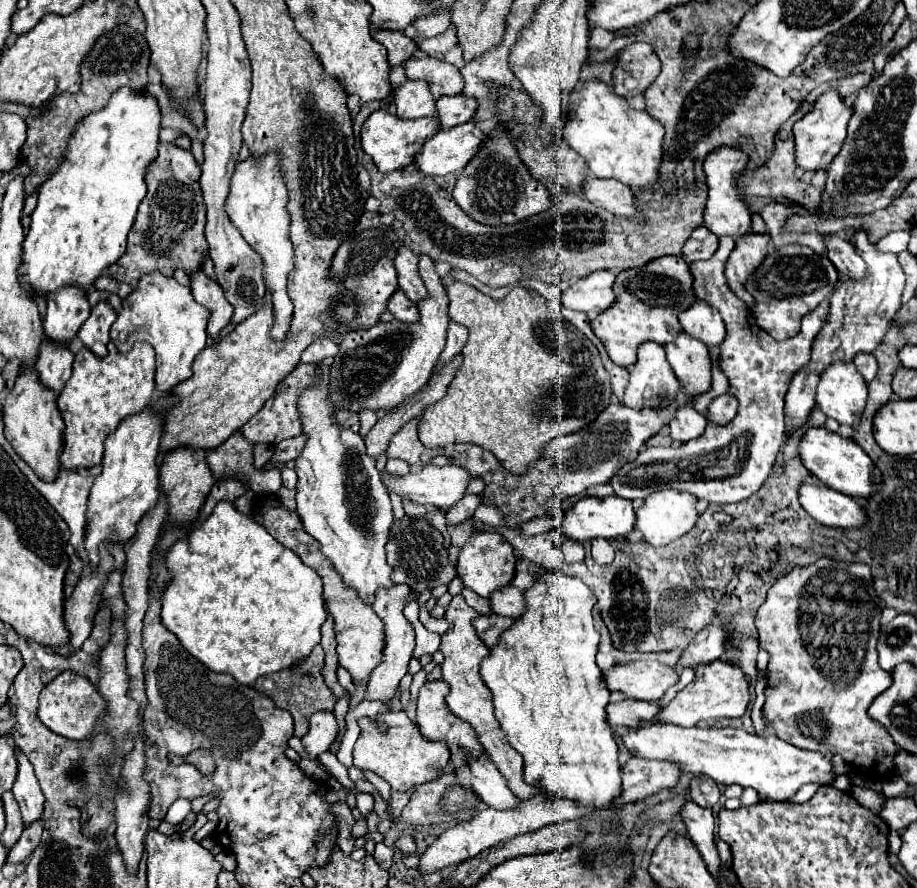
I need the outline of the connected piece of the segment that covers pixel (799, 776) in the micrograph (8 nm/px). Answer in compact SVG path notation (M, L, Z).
M651 724L647 728L637 728L637 730L627 730L625 734L621 734L621 740L625 744L625 748L631 752L631 756L635 758L645 758L645 760L671 760L681 764L683 772L691 772L691 774L705 774L709 778L713 778L719 784L739 784L743 788L751 786L759 792L759 796L771 798L771 790L783 790L787 794L783 794L777 800L787 800L791 796L795 796L795 792L803 786L803 784L817 784L817 786L831 786L835 780L835 772L833 772L833 762L831 756L823 756L819 752L809 752L809 750L801 750L791 746L789 742L783 742L781 738L777 738L775 734L767 734L767 736L757 736L757 734L749 734L745 730L737 730L737 728L683 728L683 726L673 726L673 724Z

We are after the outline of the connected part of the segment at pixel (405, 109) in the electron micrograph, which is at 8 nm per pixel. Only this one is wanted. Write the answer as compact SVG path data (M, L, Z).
M407 80L399 88L395 88L395 104L399 118L435 118L437 108L435 100L429 92L427 82L423 80Z

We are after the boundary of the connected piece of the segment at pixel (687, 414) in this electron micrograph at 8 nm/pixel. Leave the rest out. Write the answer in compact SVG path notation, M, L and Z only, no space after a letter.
M691 404L681 406L677 410L677 416L669 422L671 438L679 440L679 442L689 442L689 440L701 436L705 426L707 426L705 416L701 416Z

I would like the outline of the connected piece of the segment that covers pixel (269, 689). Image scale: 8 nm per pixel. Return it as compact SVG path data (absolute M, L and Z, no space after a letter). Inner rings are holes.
M317 644L311 654L299 662L295 662L293 666L285 668L285 670L279 670L275 674L269 674L269 676L261 676L255 680L253 688L267 694L275 706L291 712L293 720L295 720L295 736L297 738L303 738L303 734L307 734L307 726L309 726L309 718L313 712L319 712L319 710L333 710L335 706L335 694L331 692L331 688L325 684L325 678L323 678L323 666L325 666L325 652L321 648L321 644Z

